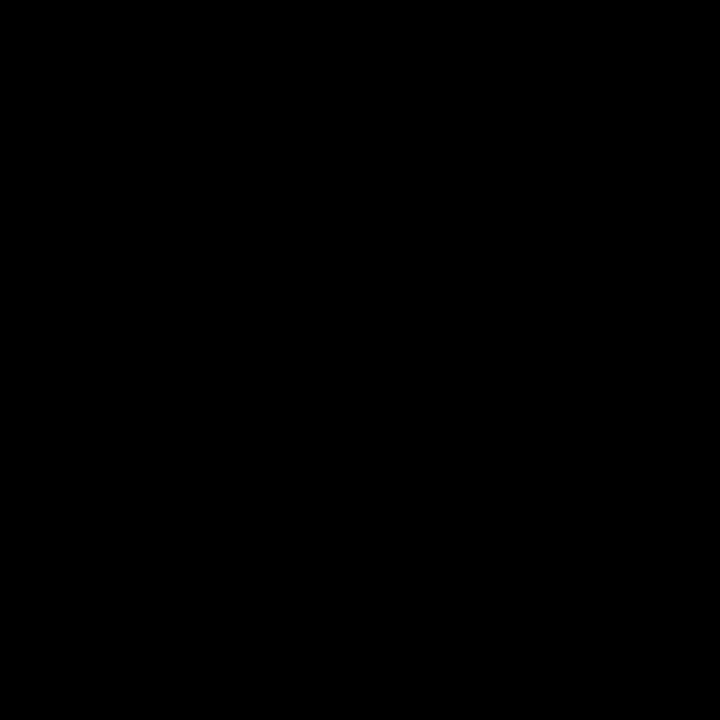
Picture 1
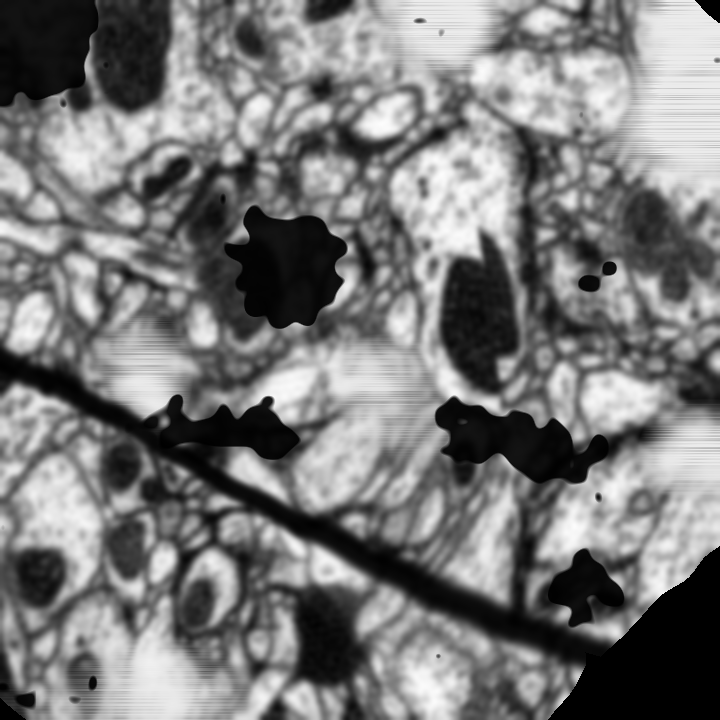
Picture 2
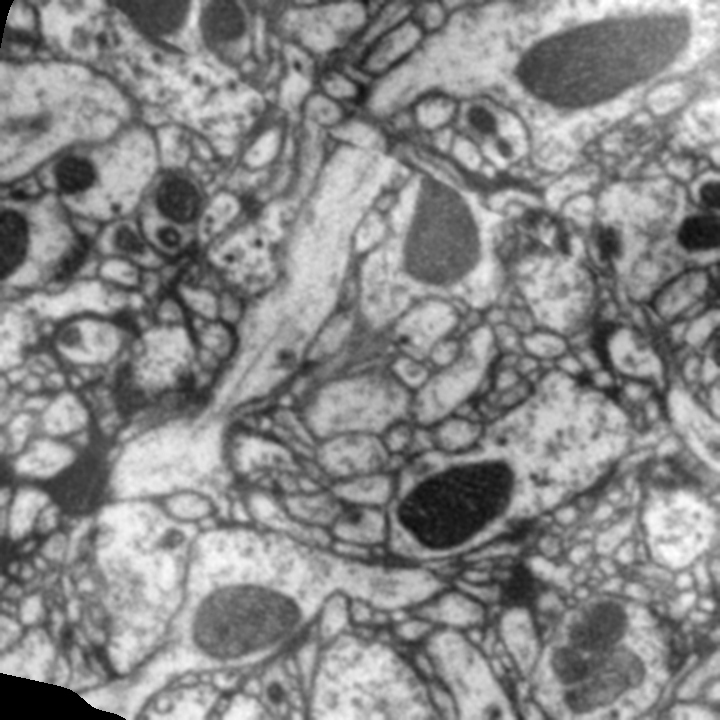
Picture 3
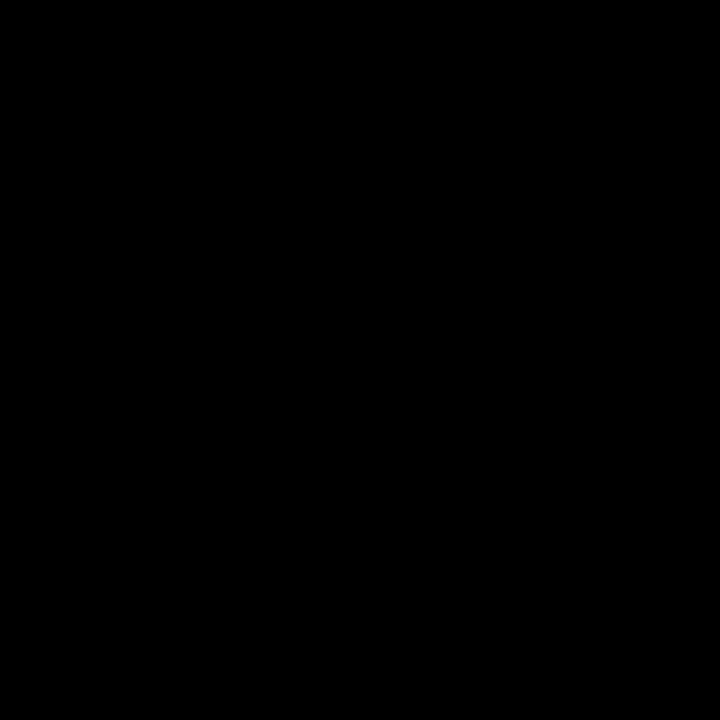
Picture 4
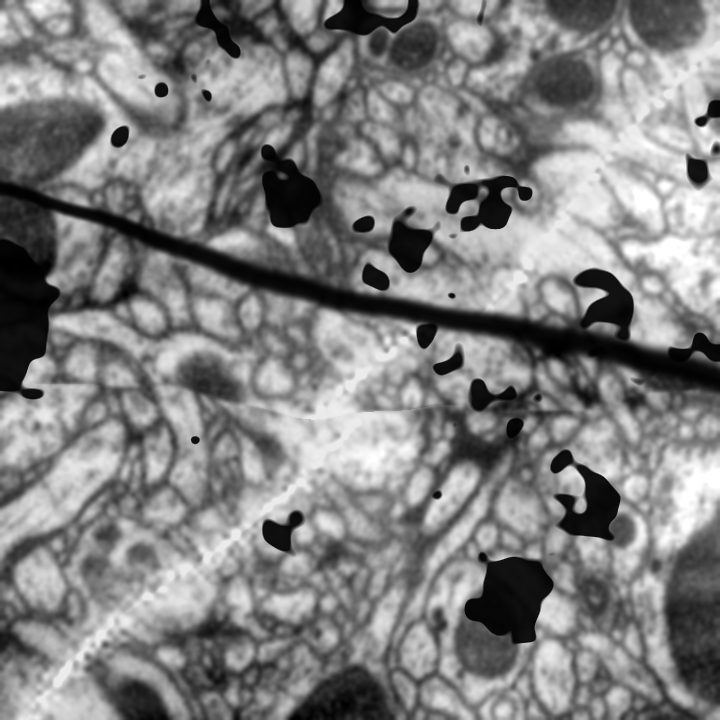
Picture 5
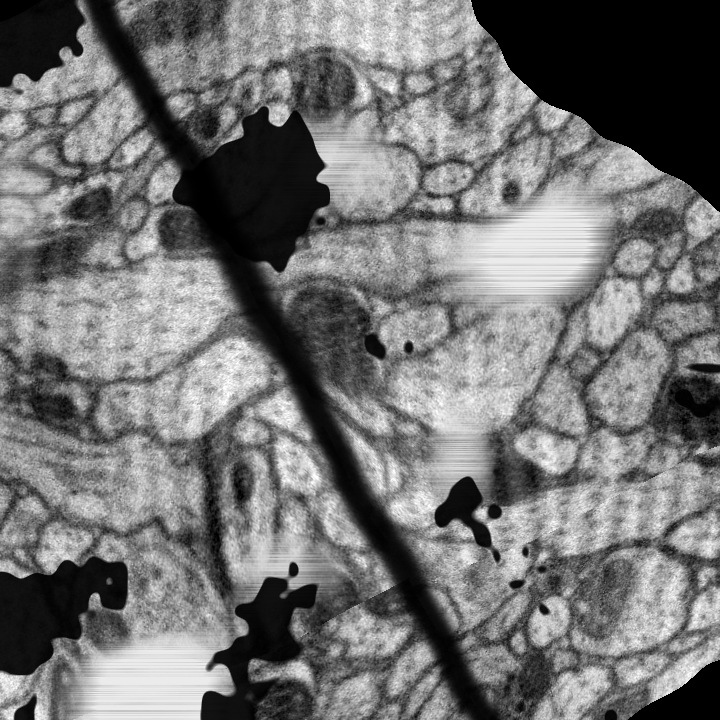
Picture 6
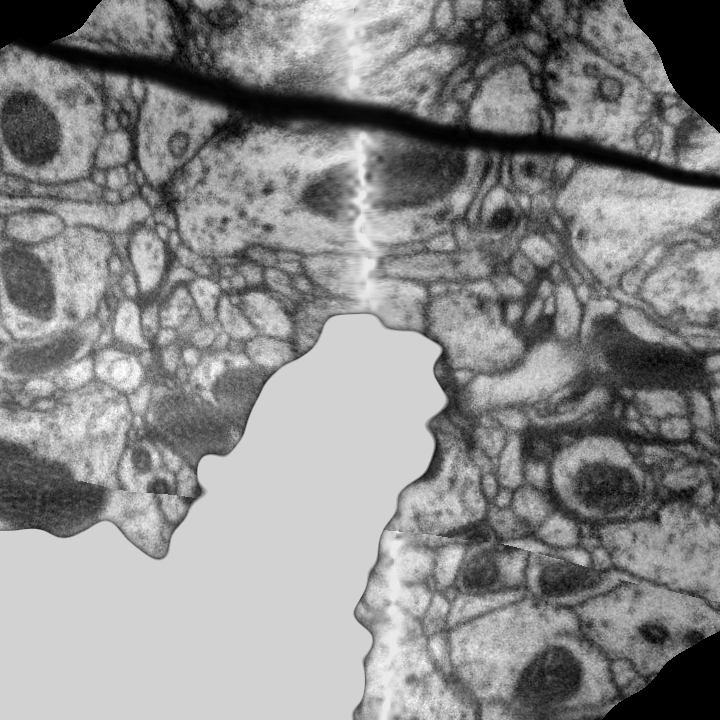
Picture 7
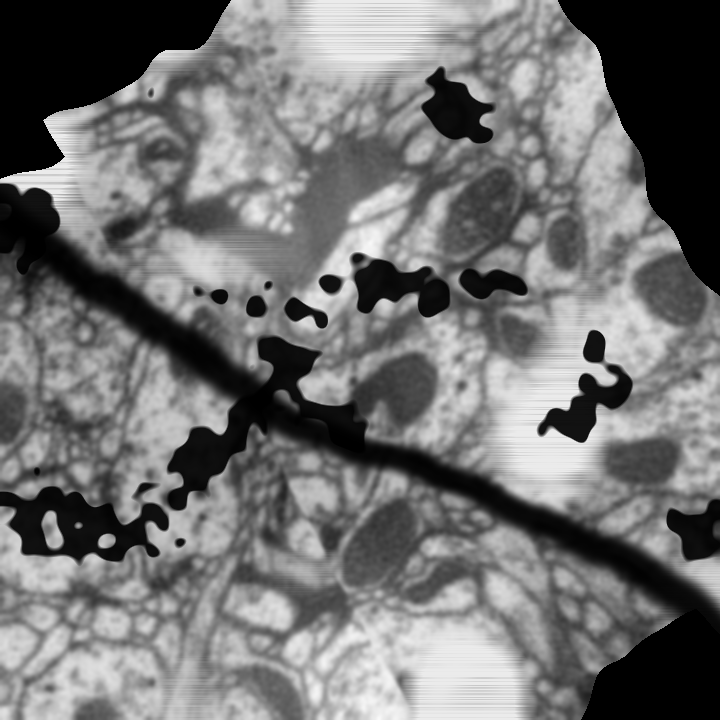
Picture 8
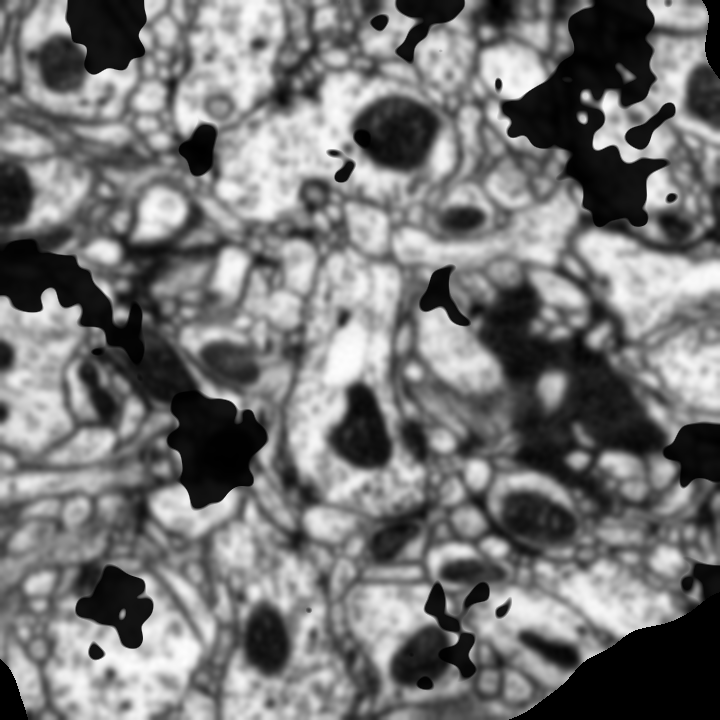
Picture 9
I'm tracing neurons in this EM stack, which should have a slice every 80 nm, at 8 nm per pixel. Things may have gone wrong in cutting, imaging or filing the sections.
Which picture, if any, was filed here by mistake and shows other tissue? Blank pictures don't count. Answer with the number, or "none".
6

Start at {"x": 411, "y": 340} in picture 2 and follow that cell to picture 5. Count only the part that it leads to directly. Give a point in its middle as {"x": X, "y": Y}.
{"x": 275, "y": 376}

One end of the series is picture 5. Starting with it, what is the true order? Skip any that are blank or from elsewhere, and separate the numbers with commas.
5, 3, 2, 7, 9, 8

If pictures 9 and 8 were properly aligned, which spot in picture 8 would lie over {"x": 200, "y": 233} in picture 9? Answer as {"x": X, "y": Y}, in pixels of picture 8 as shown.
{"x": 257, "y": 566}

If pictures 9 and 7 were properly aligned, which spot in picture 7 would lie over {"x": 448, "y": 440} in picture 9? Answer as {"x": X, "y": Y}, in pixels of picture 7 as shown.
{"x": 499, "y": 431}

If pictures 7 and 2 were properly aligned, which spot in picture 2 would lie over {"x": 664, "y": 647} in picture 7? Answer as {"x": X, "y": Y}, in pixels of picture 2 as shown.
{"x": 72, "y": 684}

